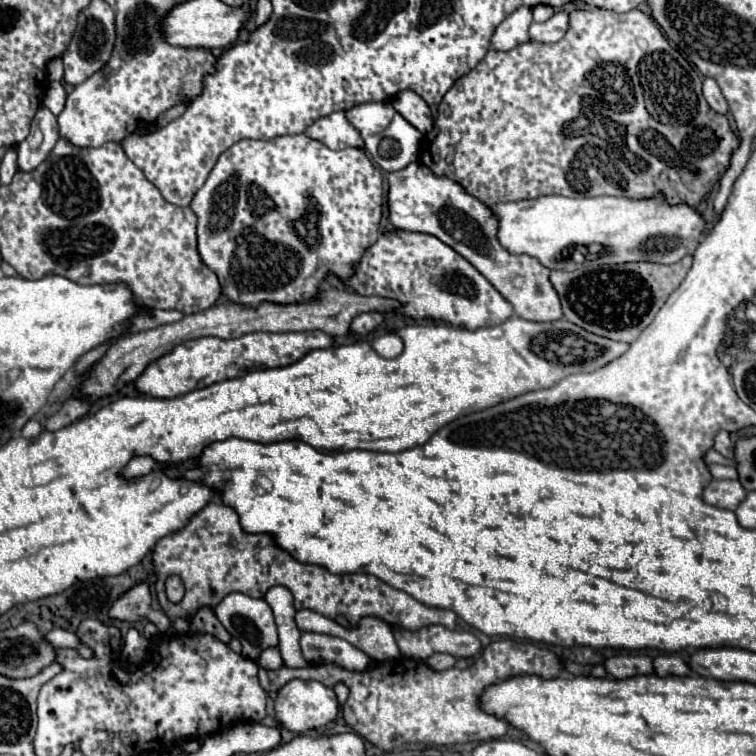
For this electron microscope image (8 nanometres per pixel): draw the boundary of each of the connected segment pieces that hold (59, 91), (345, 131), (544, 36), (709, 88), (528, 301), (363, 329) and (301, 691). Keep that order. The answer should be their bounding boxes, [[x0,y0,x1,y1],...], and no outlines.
[[44,81,68,115],[304,111,364,149],[530,11,570,43],[704,77,728,115],[388,163,562,321],[350,311,384,335],[274,679,338,733]]

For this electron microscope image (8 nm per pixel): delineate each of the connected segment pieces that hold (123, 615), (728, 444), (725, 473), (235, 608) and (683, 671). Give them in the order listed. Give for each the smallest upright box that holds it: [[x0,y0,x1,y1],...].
[[110,583,150,621],[714,429,732,459],[708,465,738,479],[214,593,278,659],[654,655,690,677]]

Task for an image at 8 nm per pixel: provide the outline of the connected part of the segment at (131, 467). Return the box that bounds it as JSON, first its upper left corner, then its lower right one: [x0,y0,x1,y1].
[122,457,158,479]

